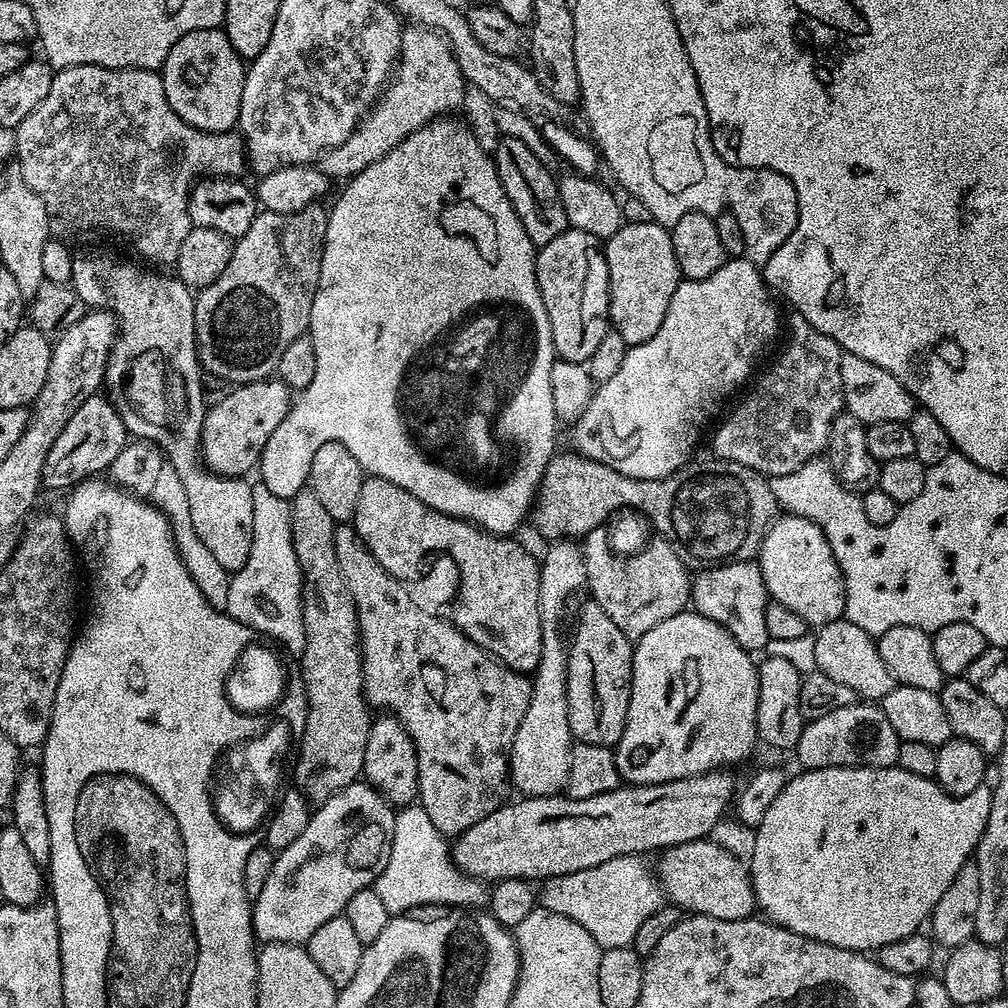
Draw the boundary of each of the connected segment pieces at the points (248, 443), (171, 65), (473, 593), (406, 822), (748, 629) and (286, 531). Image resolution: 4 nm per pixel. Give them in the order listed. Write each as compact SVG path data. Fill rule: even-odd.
M278 378L255 380L233 387L216 405L204 413L204 425L200 435L200 455L204 467L220 476L247 477L248 471L260 463L262 450L270 442L270 434L282 423L282 418L292 409L293 389L287 388Z
M223 27L194 30L190 34L182 34L182 38L178 38L174 46L170 46L170 54L166 54L164 59L162 75L166 98L174 114L178 114L182 122L203 132L231 132L237 127L240 119L245 71L245 61L234 50L234 46L230 46L230 38L224 32Z
M369 475L358 493L354 527L360 542L395 580L405 586L424 584L428 611L449 620L485 652L516 672L535 673L542 654L540 565L511 535L486 532L470 520L459 520L426 506L414 494L381 476Z
M419 804L405 805L396 812L390 858L374 887L389 914L406 914L430 904L474 910L487 905L490 893L485 881L465 874L453 862L447 839Z
M755 559L734 562L733 564L723 564L717 568L705 568L699 573L700 576L691 581L690 584L690 604L701 616L710 618L718 622L750 654L763 653L768 647L768 635L766 634L766 606L769 602L768 587L762 578L762 570Z
M259 482L252 484L252 497L254 542L250 546L250 558L246 558L246 566L242 566L242 570L231 573L223 611L242 622L245 628L273 636L286 651L300 654L306 646L302 618L304 576L300 573L298 558L294 554L290 530L292 505L278 498L278 494L270 494L270 490Z

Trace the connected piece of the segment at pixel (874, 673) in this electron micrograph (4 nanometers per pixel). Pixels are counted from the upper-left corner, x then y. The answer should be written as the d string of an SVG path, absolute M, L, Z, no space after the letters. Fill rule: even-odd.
M841 618L819 625L815 629L814 637L815 671L826 674L826 678L834 678L834 682L850 686L850 690L854 690L861 701L879 702L896 687L896 679L886 668L886 662L882 662L882 654L878 650L876 640L866 634L862 626L854 626L854 622Z

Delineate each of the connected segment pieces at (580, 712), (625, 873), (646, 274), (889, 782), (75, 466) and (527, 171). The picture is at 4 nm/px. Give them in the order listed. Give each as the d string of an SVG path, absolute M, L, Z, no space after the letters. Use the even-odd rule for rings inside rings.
M588 602L581 610L576 633L570 636L566 670L566 702L573 741L612 748L622 738L630 706L633 647L633 641L614 626L602 606Z
M619 856L610 858L610 862L602 862L602 866L590 866L590 870L578 870L565 876L550 876L543 881L538 892L538 900L543 907L554 910L554 914L566 914L566 918L574 918L582 930L594 938L594 942L605 948L627 948L638 931L638 926L654 914L662 905L662 889L655 875L648 873L640 856Z
M625 222L609 240L603 241L602 251L608 264L608 319L611 327L618 334L622 334L622 338L629 346L650 342L650 338L654 338L654 334L658 334L662 327L662 322L670 310L670 298L682 279L678 258L674 258L671 231L665 225L655 222L651 224Z
M899 766L890 768L810 768L799 774L801 776L793 775L789 779L782 794L778 794L778 798L774 798L770 810L766 810L766 818L762 818L760 825L754 829L756 841L752 844L750 875L759 911L773 924L780 924L806 938L814 938L818 942L826 942L830 946L849 948L865 954L886 946L886 942L898 942L898 938L906 938L910 934L921 931L925 927L926 921L931 917L934 906L938 906L938 898L942 898L942 894L946 894L946 886L950 886L950 882L954 882L954 876L958 874L958 870L962 870L962 866L973 859L975 850L980 845L980 839L986 830L984 816L988 813L986 796L983 791L972 792L965 796L952 796L945 792L935 779L910 774Z
M104 394L92 396L82 402L78 410L74 410L74 418L70 418L62 434L54 438L54 446L50 446L50 454L46 454L46 464L42 466L43 487L68 490L81 480L107 473L108 467L114 462L114 458L118 458L118 454L129 440L130 433L124 427L115 403L109 397L107 400Z
M505 136L497 139L494 159L498 178L502 182L502 190L506 190L506 198L510 198L510 206L514 206L514 214L518 214L518 222L522 222L522 230L526 230L526 238L534 245L554 242L558 234L569 227L566 210L562 210L562 198L557 177L518 138Z

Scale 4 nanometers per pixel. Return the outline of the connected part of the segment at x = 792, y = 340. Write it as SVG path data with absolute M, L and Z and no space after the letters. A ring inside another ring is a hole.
M799 314L789 315L786 320L788 341L780 352L780 357L772 364L769 372L755 377L754 383L747 389L744 401L725 418L720 429L712 436L712 448L721 460L738 462L750 470L759 472L765 478L790 474L798 470L807 460L815 460L827 449L830 438L830 426L834 418L839 416L844 408L842 394L842 370L840 357L842 349L834 338L822 334L822 330L814 330L810 322Z

